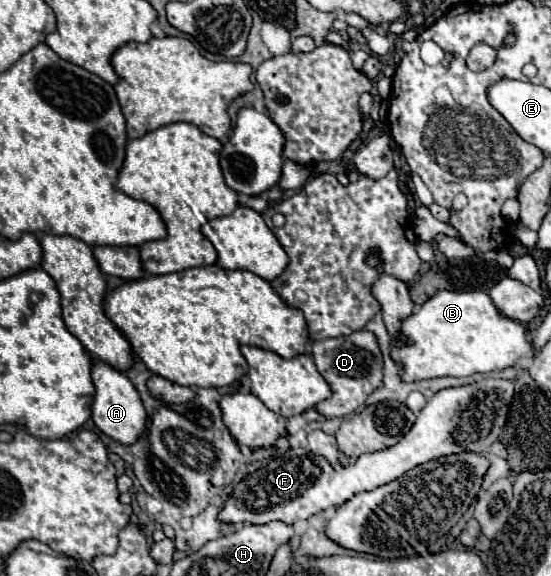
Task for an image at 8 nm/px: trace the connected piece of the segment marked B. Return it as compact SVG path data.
M439 291L403 321L403 335L409 337L413 345L397 341L391 357L401 363L403 379L407 381L469 377L473 373L501 371L513 367L523 357L535 357L527 325L501 315L483 291Z

